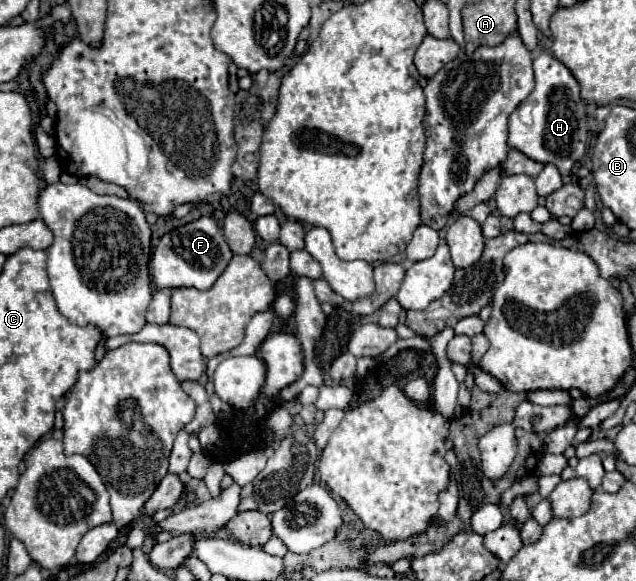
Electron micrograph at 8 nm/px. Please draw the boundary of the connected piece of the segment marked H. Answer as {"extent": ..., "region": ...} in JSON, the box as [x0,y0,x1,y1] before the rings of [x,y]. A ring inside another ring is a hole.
{"extent":[509,49,587,175],"region":[[[545,49],[533,59],[533,73],[535,89],[523,103],[519,103],[523,111],[519,113],[517,107],[509,117],[509,147],[519,149],[535,161],[551,163],[559,167],[561,175],[567,175],[587,147],[587,119],[585,103],[579,95],[579,83],[573,73]]]}

